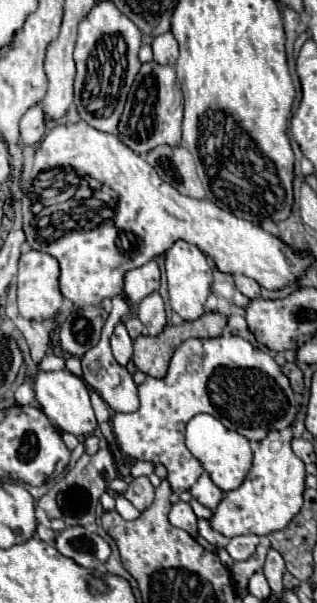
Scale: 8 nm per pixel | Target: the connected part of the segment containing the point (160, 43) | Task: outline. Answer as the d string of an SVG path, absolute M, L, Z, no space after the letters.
M163 33L159 37L153 39L153 59L161 65L175 65L177 61L177 55L179 55L179 45L177 45L177 39L173 37L173 33Z

